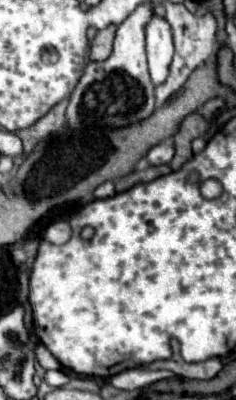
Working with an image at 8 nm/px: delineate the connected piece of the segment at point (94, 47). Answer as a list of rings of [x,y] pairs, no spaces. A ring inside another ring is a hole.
[[[108,26],[104,30],[98,30],[96,38],[90,44],[90,60],[92,62],[102,62],[112,54],[112,42],[114,42],[114,32],[116,26]]]

